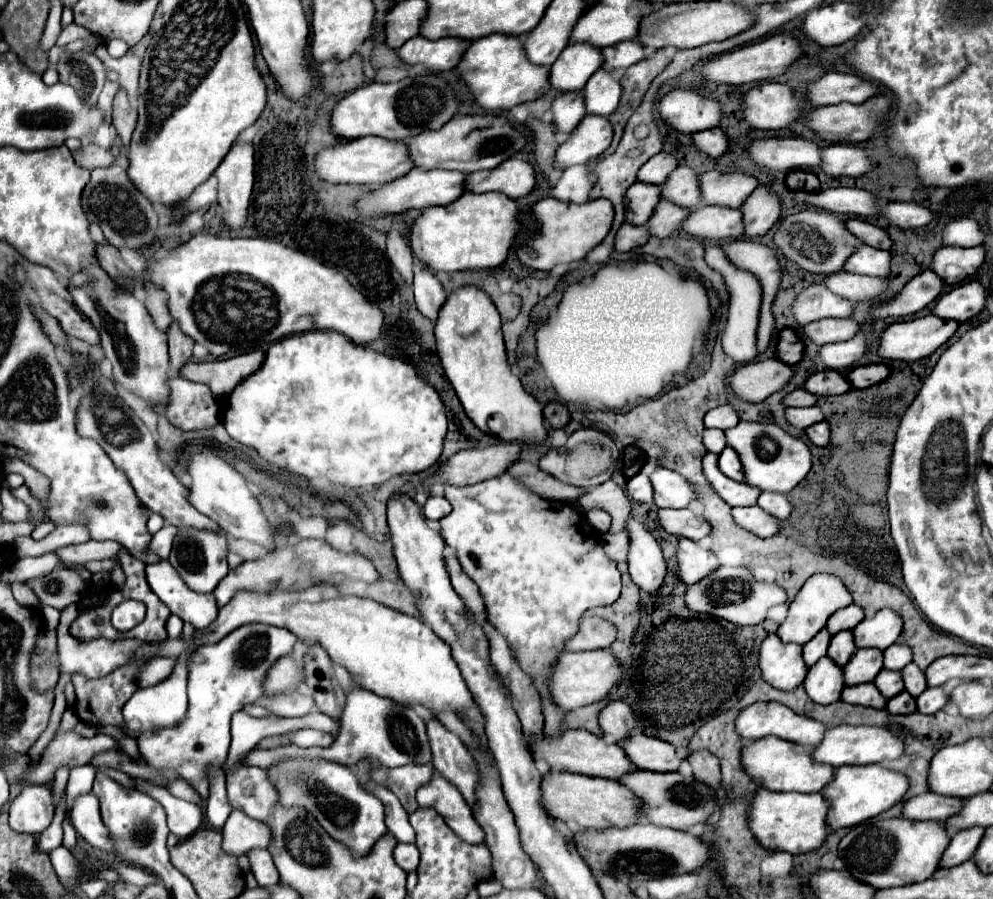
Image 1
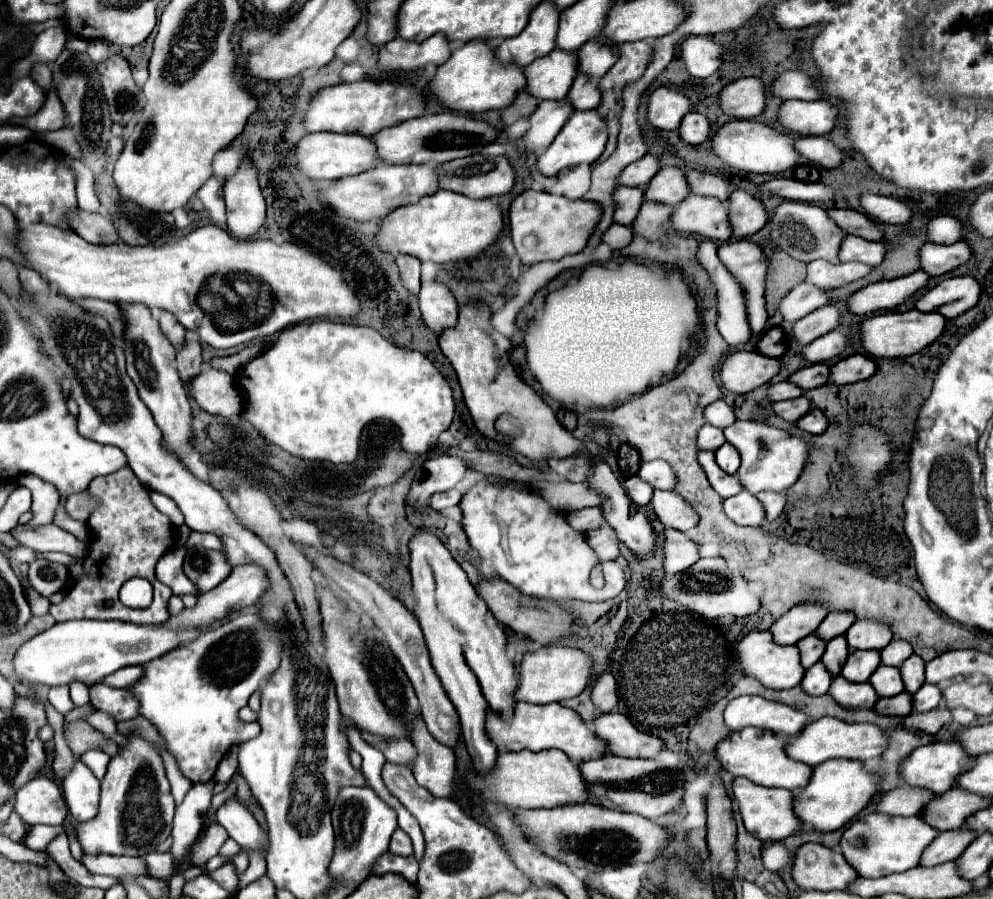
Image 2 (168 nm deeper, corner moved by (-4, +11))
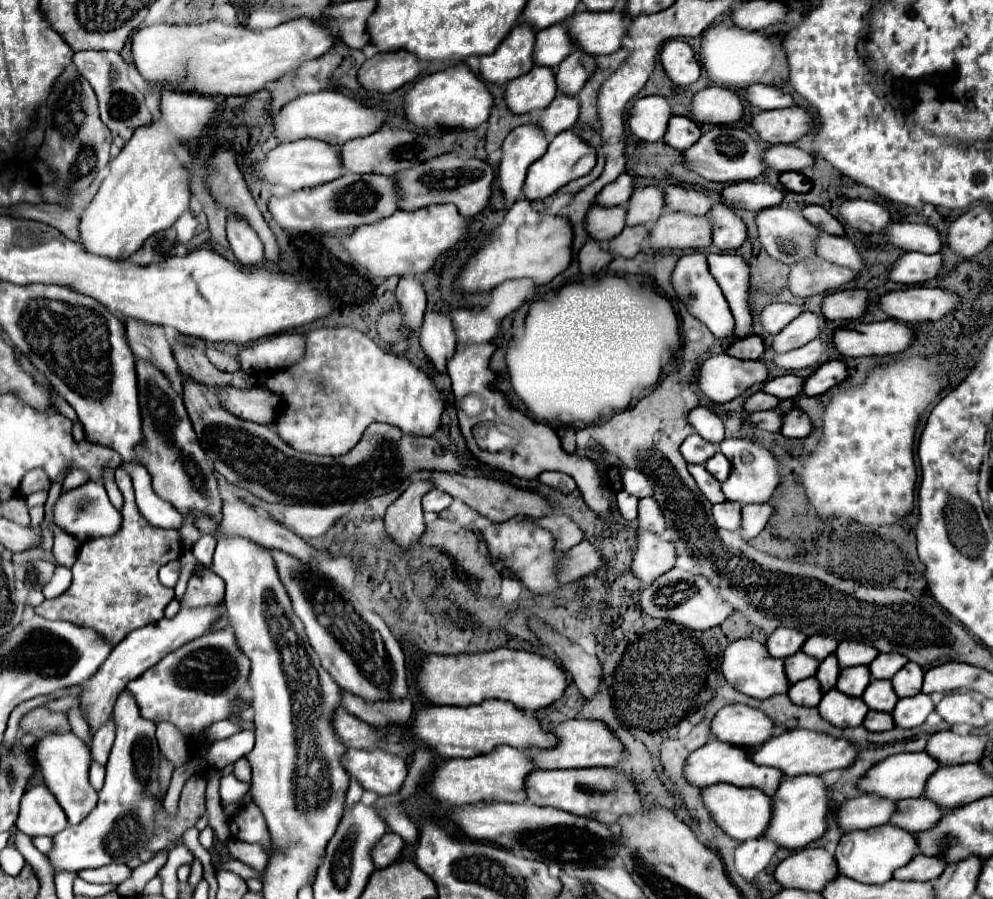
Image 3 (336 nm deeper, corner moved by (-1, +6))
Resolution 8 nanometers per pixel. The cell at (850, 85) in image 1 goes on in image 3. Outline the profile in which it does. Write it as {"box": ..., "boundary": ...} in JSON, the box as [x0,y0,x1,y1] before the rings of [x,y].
{"box":[745,84,793,110],"boundary":[[[753,84],[747,88],[745,100],[755,108],[755,110],[775,110],[775,108],[789,108],[793,106],[793,98],[789,94],[783,94],[775,86],[765,86],[765,84]]]}

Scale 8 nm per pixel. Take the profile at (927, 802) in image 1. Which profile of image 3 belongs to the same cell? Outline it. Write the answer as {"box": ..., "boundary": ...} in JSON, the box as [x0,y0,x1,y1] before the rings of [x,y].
{"box":[837,794,895,832],"boundary":[[[861,794],[857,798],[843,802],[837,808],[837,824],[843,832],[881,826],[887,824],[889,818],[893,816],[893,806],[895,806],[893,800],[873,794]]]}

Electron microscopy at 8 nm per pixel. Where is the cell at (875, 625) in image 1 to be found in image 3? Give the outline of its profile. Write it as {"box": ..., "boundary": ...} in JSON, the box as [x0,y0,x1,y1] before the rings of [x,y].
{"box":[835,642,879,668],"boundary":[[[841,642],[835,650],[835,656],[841,668],[869,666],[869,662],[873,662],[877,654],[879,652],[873,650],[873,646],[865,646],[863,642]]]}

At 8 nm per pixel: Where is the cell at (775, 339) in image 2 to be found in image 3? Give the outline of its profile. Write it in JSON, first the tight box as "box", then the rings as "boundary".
{"box":[725,336,765,360],"boundary":[[[745,336],[745,338],[737,338],[727,350],[725,354],[733,356],[733,358],[741,358],[741,360],[757,360],[763,354],[765,346],[763,340],[759,336]]]}

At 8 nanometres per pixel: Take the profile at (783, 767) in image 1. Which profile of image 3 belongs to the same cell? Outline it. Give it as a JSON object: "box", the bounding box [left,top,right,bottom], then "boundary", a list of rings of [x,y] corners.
{"box":[683,740,781,794],"boundary":[[[709,740],[705,746],[701,746],[699,750],[691,752],[689,758],[685,760],[685,768],[683,768],[683,776],[685,782],[695,786],[695,788],[707,788],[719,782],[727,782],[733,786],[753,786],[753,788],[763,788],[765,794],[773,794],[773,790],[779,786],[781,782],[781,774],[777,774],[777,770],[769,770],[767,766],[757,766],[755,762],[749,762],[749,750],[741,748],[741,746],[729,746],[717,740]]]}

